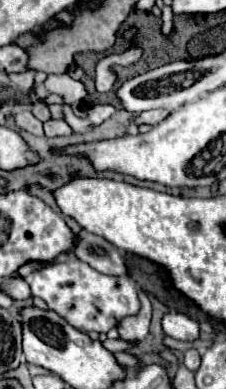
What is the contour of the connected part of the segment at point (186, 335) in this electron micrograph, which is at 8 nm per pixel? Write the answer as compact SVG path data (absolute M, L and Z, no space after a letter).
M179 311L165 313L161 319L161 327L165 335L181 339L181 341L195 341L199 337L199 323Z

